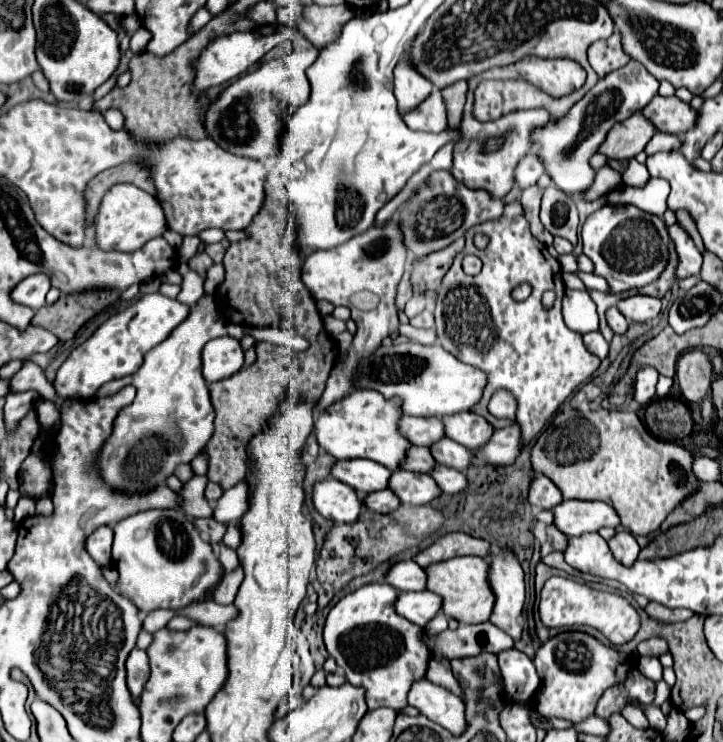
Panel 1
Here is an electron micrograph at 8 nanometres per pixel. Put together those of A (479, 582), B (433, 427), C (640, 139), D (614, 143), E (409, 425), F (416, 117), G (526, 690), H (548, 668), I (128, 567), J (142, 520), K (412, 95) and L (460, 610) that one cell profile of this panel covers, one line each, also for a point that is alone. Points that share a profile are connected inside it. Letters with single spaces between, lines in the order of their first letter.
A L
B E
C D
F
G
H
I J
K

